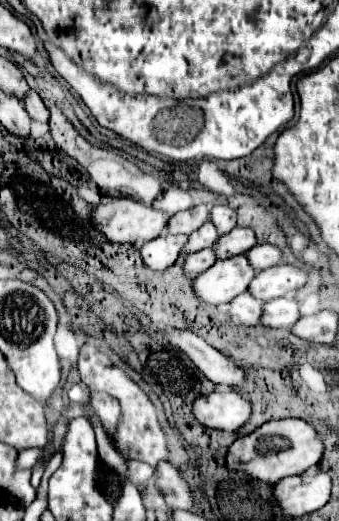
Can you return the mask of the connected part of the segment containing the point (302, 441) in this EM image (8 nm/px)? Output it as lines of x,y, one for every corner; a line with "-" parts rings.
301,418
271,420
257,428
253,434
235,440
229,446
227,466
231,470
243,470
263,482
279,482
281,478
303,474
307,468
317,466
323,456
323,442
317,430

